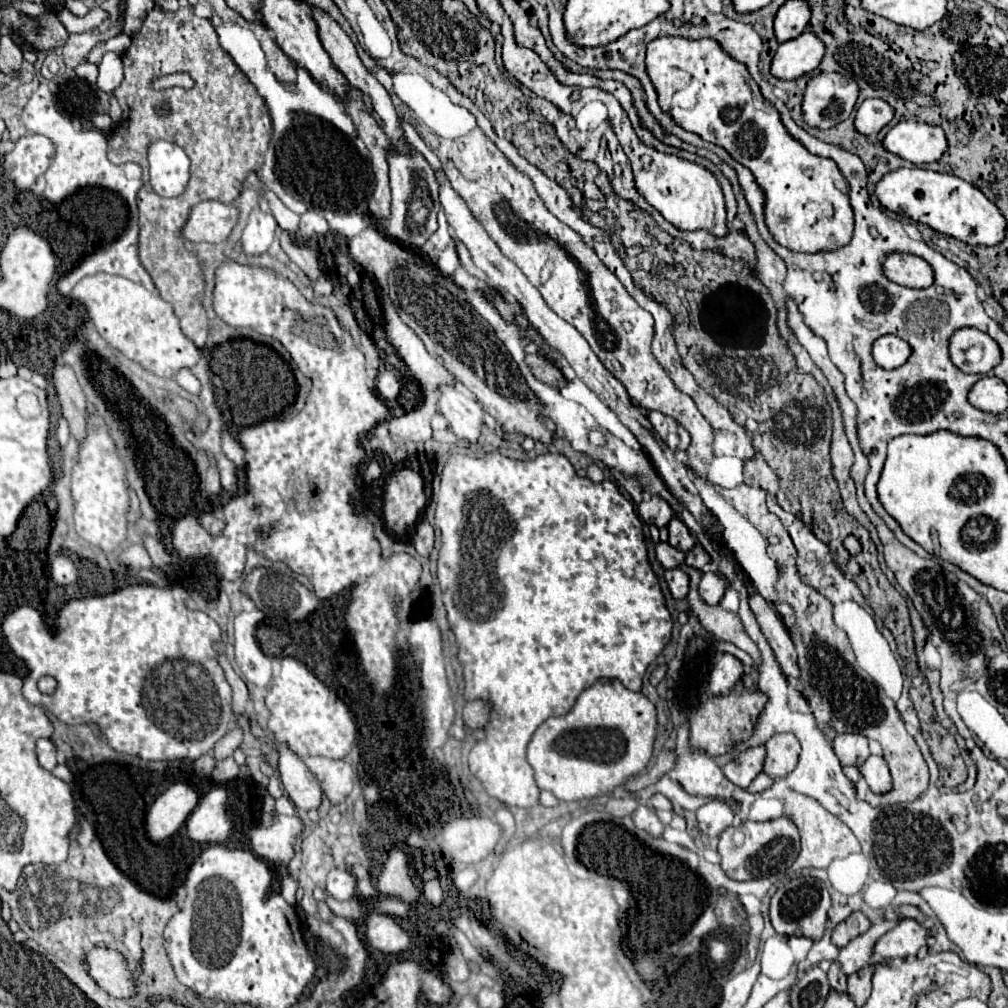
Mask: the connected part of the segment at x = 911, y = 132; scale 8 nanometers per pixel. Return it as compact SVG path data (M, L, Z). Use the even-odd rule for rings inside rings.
M898 122L884 138L884 148L916 166L940 160L948 150L946 134L928 122Z

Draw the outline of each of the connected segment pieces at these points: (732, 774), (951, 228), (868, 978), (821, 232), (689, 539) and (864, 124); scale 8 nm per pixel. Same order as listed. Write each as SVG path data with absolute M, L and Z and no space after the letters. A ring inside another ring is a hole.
M756 746L756 748L746 748L742 750L732 762L724 766L724 774L730 782L734 782L740 788L748 788L750 782L762 772L764 768L764 758L766 758L766 748Z
M898 168L876 184L876 196L888 210L904 214L914 222L926 224L936 232L962 240L970 246L996 246L1006 238L1006 218L998 206L990 202L982 190L952 174L926 168Z
M866 964L852 976L848 976L848 994L854 998L856 1006L862 1006L868 1000L868 994L872 990L872 974L874 974L874 964Z
M684 36L656 38L648 44L646 68L656 86L660 106L668 114L672 114L672 118L684 130L696 132L704 140L726 148L732 154L732 158L736 158L740 164L752 170L756 182L760 182L760 188L766 192L766 222L778 244L798 252L816 252L816 250L836 250L850 242L854 230L854 212L848 196L842 194L834 184L836 178L842 176L836 162L832 158L808 152L798 140L792 138L792 134L782 124L780 112L774 108L774 104L770 104L762 96L748 68L742 62L734 60L730 54L726 54L714 38L698 38L698 40L688 40ZM692 82L698 84L696 106L690 110L674 106L672 104L674 92L682 90L684 86L690 86Z
M672 516L670 524L668 524L668 530L670 530L668 542L670 542L672 546L676 546L676 548L688 552L688 550L696 544L696 538L690 534L690 530L686 528L686 524L684 524L680 518Z
M866 98L856 112L854 126L860 134L878 134L894 118L894 108L882 98Z

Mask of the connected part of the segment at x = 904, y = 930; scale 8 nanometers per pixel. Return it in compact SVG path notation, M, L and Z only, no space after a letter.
M902 918L892 930L888 930L874 946L874 952L882 958L906 958L916 954L920 946L928 942L930 932L916 920Z

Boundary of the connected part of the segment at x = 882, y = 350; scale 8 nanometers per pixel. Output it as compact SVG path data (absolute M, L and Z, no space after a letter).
M894 334L880 336L872 346L872 356L874 356L876 364L886 370L902 366L910 358L910 354L912 354L910 344Z

